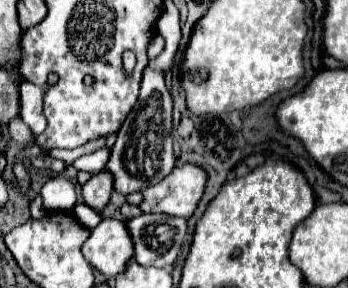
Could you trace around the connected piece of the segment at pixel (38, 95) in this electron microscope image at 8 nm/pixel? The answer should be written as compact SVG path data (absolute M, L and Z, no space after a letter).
M29 81L21 83L21 119L29 125L29 129L39 135L45 131L47 121L43 115L43 95L46 89L33 85Z

